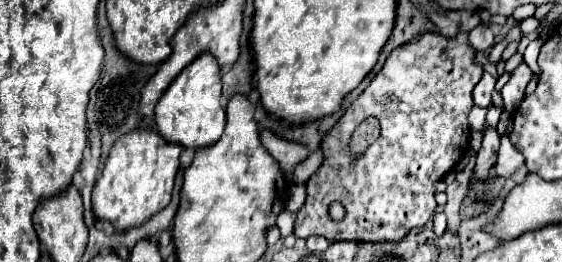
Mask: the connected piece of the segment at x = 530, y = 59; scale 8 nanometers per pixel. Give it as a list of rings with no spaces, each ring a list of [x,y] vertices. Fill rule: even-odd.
[[[537,37],[537,39],[533,39],[531,43],[527,46],[523,60],[527,63],[527,65],[531,68],[531,70],[537,75],[538,80],[541,75],[541,70],[537,65],[538,55],[540,53],[541,45],[543,45],[543,37]]]

